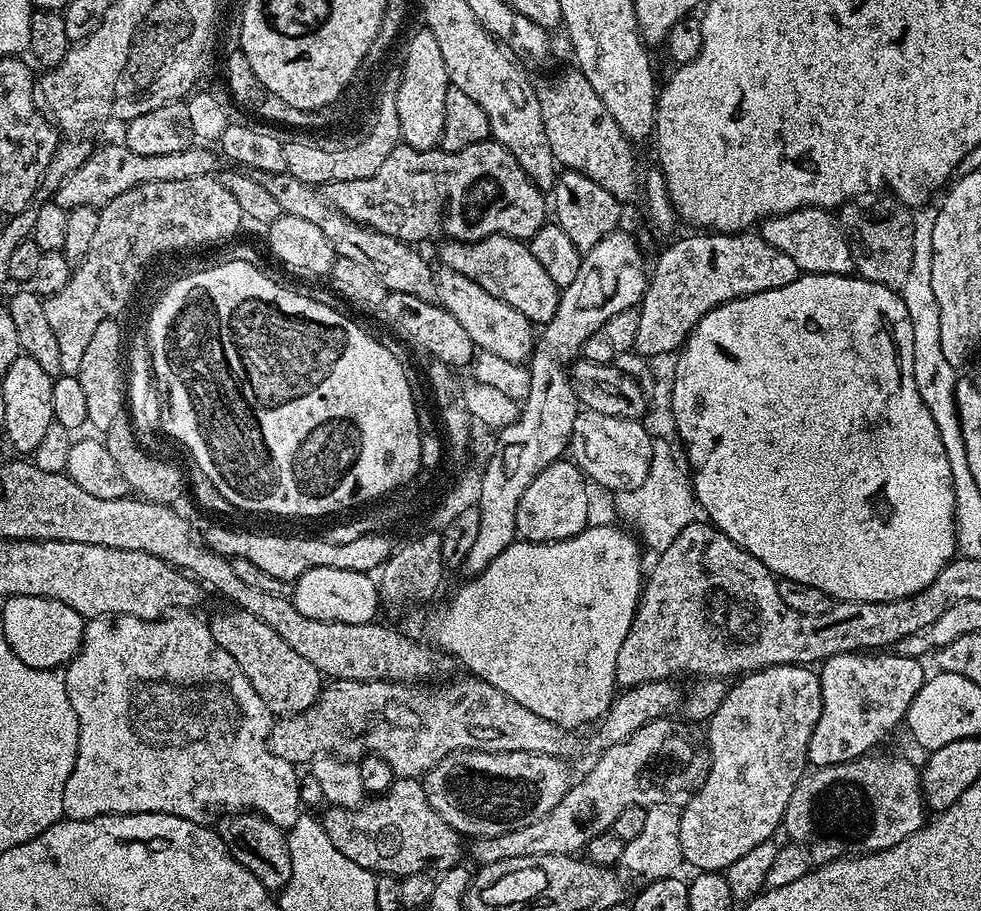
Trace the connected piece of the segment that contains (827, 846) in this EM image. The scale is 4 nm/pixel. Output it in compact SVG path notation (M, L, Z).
M869 754L861 756L859 760L851 760L850 762L842 762L834 766L826 766L825 768L812 768L805 771L803 778L798 782L798 786L794 786L794 794L790 794L790 802L784 811L784 819L782 821L783 831L788 831L787 839L795 842L808 850L811 863L819 866L828 864L831 860L843 860L854 856L869 856L872 852L881 852L890 846L898 846L898 842L902 842L906 838L910 838L910 834L914 834L926 822L926 805L924 803L924 792L920 788L920 768L912 765L910 761L903 760L900 756L876 756L877 754Z

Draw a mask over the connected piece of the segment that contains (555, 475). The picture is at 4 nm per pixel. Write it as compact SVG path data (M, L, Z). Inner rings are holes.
M561 458L546 466L546 470L542 470L542 474L538 474L534 482L526 486L526 494L522 494L518 502L517 537L532 544L549 544L578 535L590 524L587 487L584 473L571 459Z

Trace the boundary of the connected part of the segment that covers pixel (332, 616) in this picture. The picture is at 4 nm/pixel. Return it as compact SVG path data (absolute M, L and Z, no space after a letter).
M318 566L306 570L290 588L292 605L306 618L319 620L341 620L347 624L366 624L373 619L376 607L381 607L382 601L378 591L378 584L367 572L354 570L334 570L330 566Z

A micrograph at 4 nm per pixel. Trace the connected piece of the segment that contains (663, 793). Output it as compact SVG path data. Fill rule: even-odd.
M661 718L650 722L639 728L630 738L605 748L595 757L596 765L577 784L575 781L569 787L562 802L558 806L554 806L554 810L550 810L550 814L538 818L538 822L530 822L530 826L522 826L518 830L510 830L506 834L473 839L470 844L470 856L472 852L477 865L502 862L506 858L526 858L538 854L571 856L579 853L579 848L580 851L587 849L590 838L609 831L614 818L618 818L618 814L622 814L622 810L626 810L626 806L642 806L650 809L657 806L683 806L691 802L696 796L696 791L702 786L702 782L706 782L706 774L710 770L712 757L708 750L707 739L702 735L701 729L700 732L696 729L699 727L693 726L683 719L681 719L682 721L672 719L676 718Z

